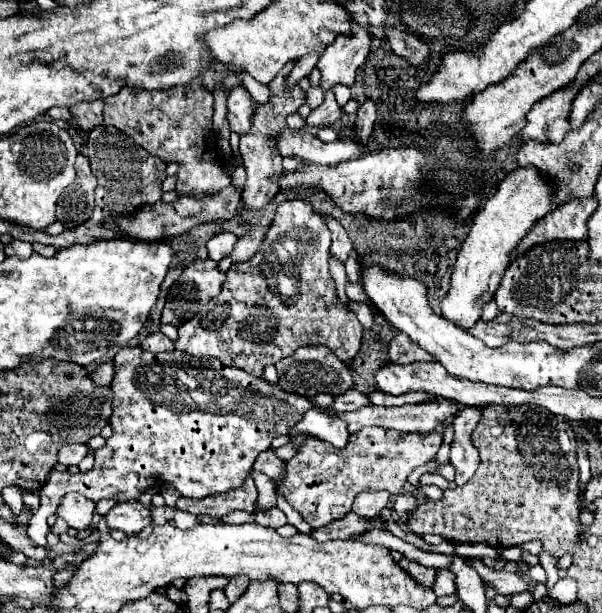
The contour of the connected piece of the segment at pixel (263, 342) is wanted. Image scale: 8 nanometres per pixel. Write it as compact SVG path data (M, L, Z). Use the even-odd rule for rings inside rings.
M305 200L281 202L257 254L251 260L233 264L227 270L225 284L221 286L219 296L215 296L201 312L179 326L179 340L175 342L175 348L197 358L217 358L221 360L221 364L241 368L253 376L261 376L265 366L291 356L299 346L311 344L325 344L337 358L349 362L359 352L363 326L359 324L357 316L337 298L335 282L329 271L330 246L331 232L327 230L323 218L311 208L311 204L307 204ZM277 302L283 302L283 324L281 318L277 318L275 322L271 314L271 310L277 308Z

